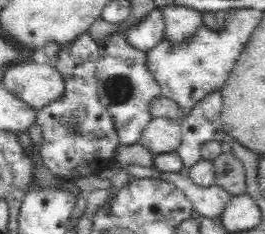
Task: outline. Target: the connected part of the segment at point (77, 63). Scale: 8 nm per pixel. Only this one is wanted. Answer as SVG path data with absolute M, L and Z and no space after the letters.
M86 32L74 43L61 48L55 66L63 74L65 91L57 101L36 113L36 123L43 130L40 154L44 166L51 174L65 180L98 175L107 168L120 144L112 116L98 97L96 64L99 46Z

